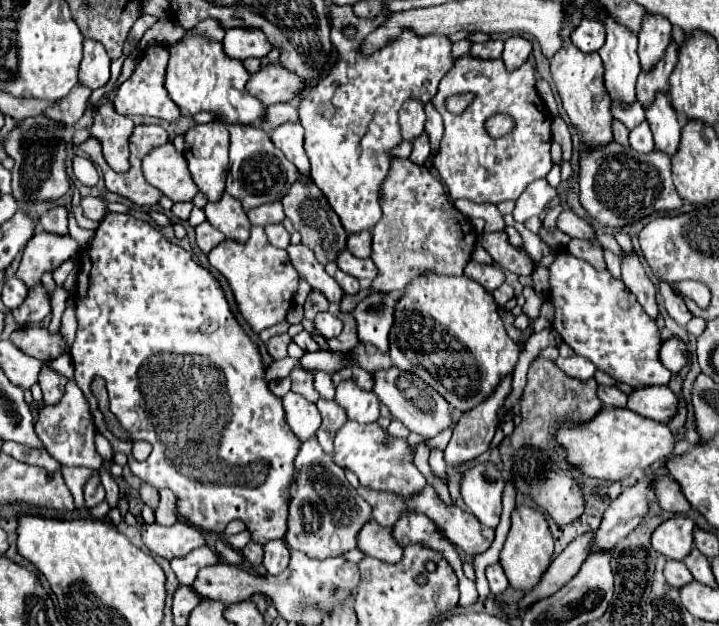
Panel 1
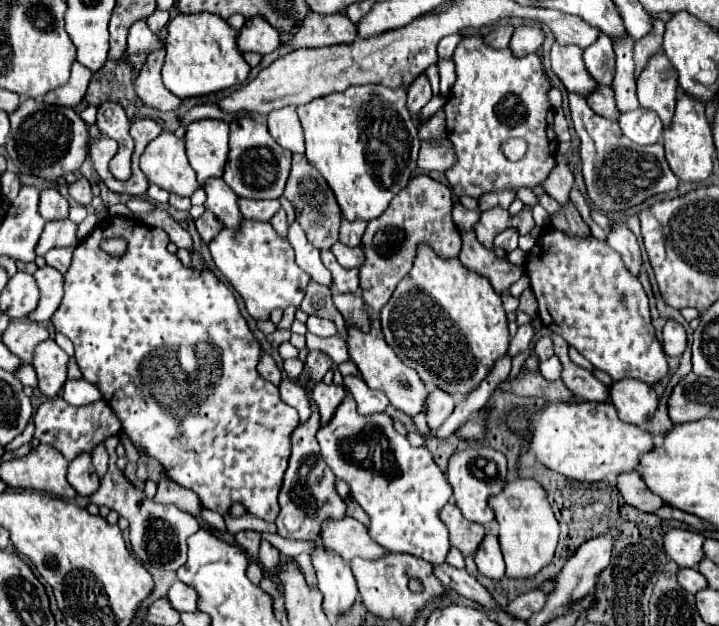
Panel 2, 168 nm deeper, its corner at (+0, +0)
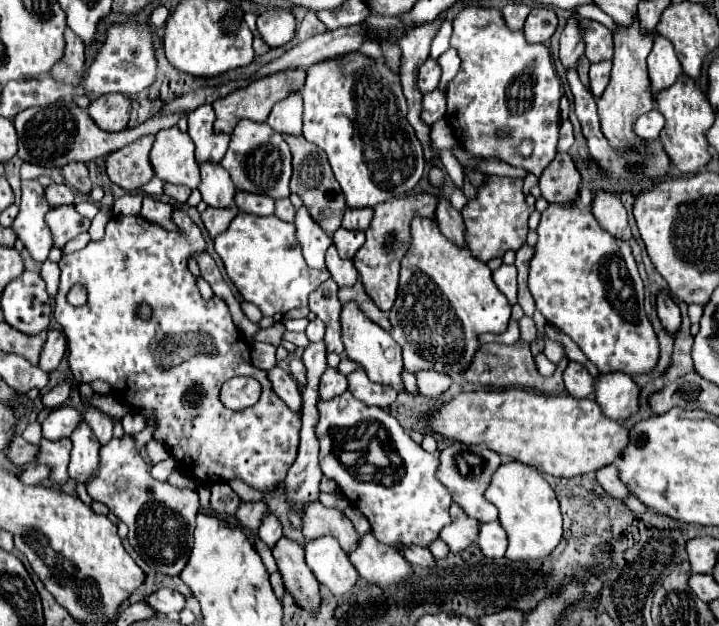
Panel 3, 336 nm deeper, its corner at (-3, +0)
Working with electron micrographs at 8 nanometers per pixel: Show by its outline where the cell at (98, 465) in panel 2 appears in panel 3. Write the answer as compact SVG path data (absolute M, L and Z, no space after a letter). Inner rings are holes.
M87 407L83 419L89 423L101 445L107 445L113 439L113 419L107 413L97 407Z

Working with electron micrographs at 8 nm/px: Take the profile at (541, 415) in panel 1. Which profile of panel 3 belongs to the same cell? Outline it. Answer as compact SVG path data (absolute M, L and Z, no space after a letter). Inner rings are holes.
M517 341L513 345L503 345L503 343L489 343L483 345L477 351L477 357L473 357L473 365L469 365L469 369L463 373L463 379L475 385L487 385L487 387L523 387L523 389L531 389L537 393L563 393L563 369L567 367L569 359L563 357L555 369L553 375L549 377L541 377L533 365L533 355L529 349L529 343L525 341Z

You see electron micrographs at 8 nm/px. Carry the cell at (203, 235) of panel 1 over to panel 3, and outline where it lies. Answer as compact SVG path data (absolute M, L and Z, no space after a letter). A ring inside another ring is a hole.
M207 207L203 213L201 213L201 219L205 223L205 229L209 231L209 235L215 239L219 233L223 233L231 219L237 215L237 207L229 207L229 209L215 209L215 207Z

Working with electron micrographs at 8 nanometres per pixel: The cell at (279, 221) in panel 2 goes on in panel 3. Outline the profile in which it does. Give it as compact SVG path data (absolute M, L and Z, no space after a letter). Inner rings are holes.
M277 199L277 201L275 201L275 215L277 215L279 219L291 223L293 217L295 217L295 207L293 207L293 203L291 203L289 199Z

